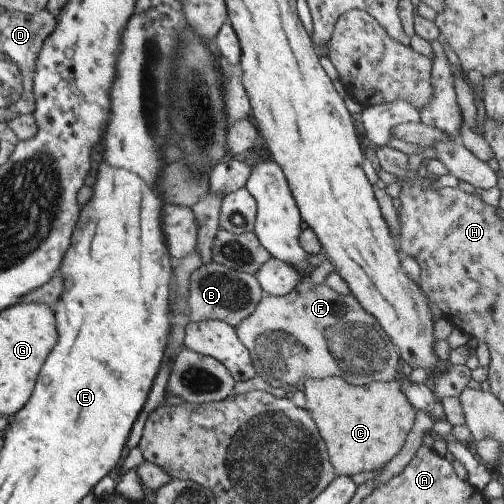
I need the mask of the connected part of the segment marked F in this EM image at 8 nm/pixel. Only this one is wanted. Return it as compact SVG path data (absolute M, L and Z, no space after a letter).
M303 278L283 296L263 294L254 311L234 329L250 354L256 374L285 392L302 390L307 379L342 378L352 385L369 385L373 381L388 383L397 374L396 346L379 323L359 306L353 295L340 295L325 283L315 284Z

